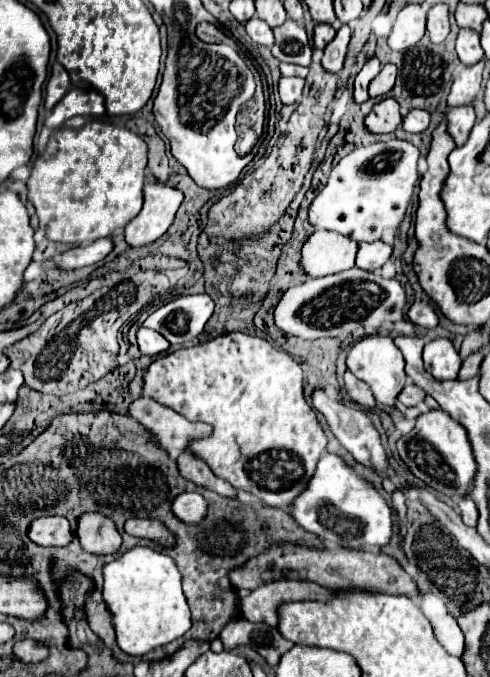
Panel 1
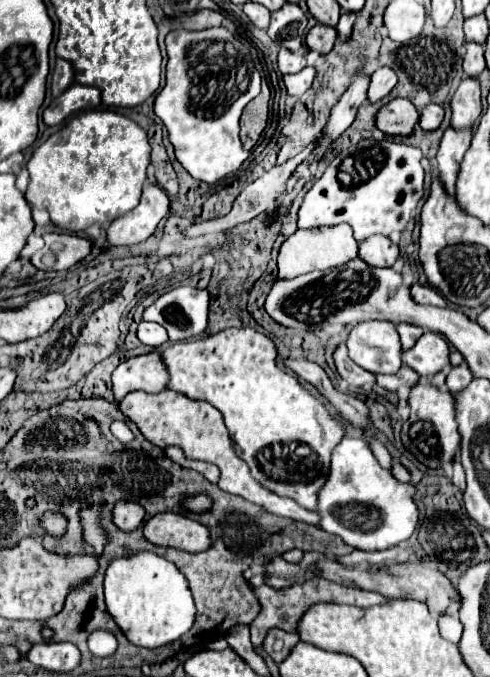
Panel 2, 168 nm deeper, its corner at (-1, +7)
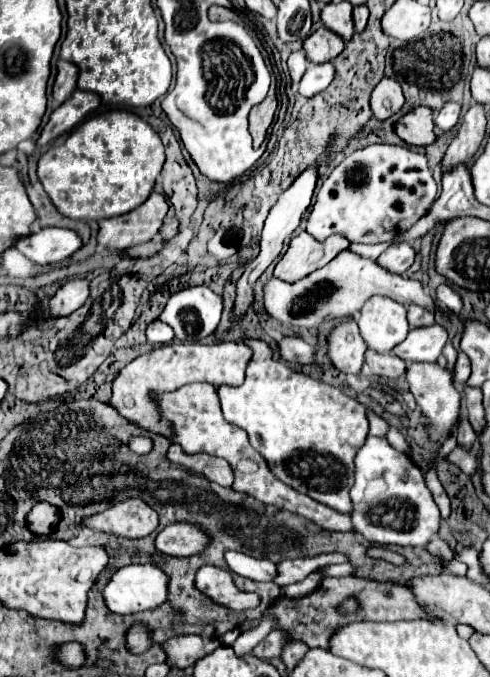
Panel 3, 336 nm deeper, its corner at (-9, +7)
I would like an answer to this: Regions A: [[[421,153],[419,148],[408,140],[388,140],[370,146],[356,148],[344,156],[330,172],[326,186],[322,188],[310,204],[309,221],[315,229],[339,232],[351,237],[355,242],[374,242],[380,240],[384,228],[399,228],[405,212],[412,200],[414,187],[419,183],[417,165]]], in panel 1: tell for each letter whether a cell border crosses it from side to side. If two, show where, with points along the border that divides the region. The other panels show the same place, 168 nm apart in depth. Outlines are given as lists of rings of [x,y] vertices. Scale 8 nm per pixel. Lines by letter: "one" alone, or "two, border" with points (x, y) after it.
A: one

